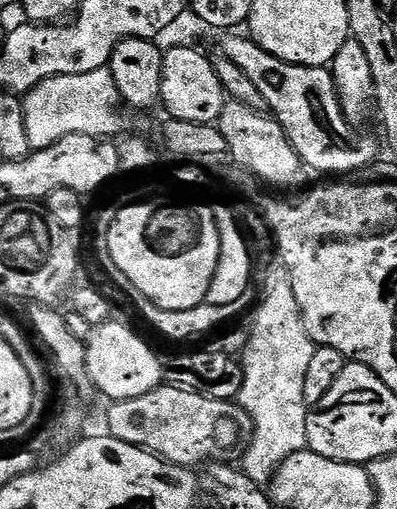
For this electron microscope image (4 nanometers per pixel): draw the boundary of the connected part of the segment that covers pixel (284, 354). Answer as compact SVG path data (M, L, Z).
M274 265L265 275L261 304L253 315L245 355L240 356L245 376L236 402L253 422L253 439L243 456L243 470L251 481L262 485L272 483L273 475L287 457L306 450L307 417L311 409L303 397L303 377L307 377L314 346L303 325L295 289L291 289L289 268Z

